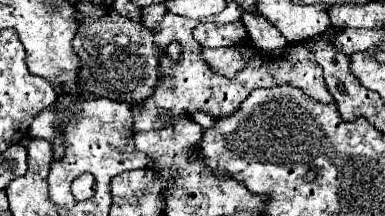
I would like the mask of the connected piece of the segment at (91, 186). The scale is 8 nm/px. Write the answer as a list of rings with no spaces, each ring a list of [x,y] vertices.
[[[83,174],[73,182],[73,196],[77,200],[87,200],[91,194],[95,194],[95,178],[91,174]]]

